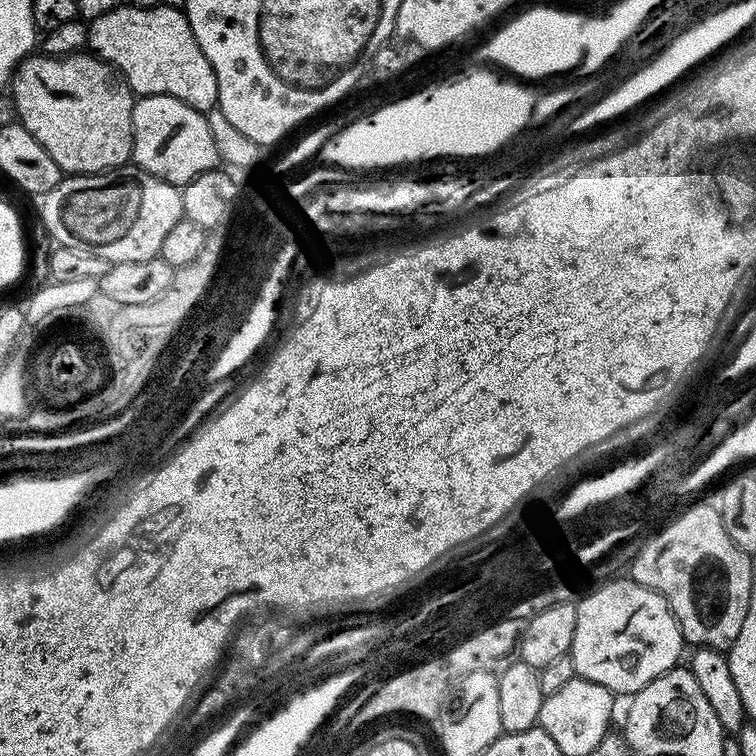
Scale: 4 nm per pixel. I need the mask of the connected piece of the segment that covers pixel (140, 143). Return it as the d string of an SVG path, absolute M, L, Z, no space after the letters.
M141 96L132 105L132 160L135 167L166 182L183 186L198 174L213 171L218 157L208 117L169 96Z

